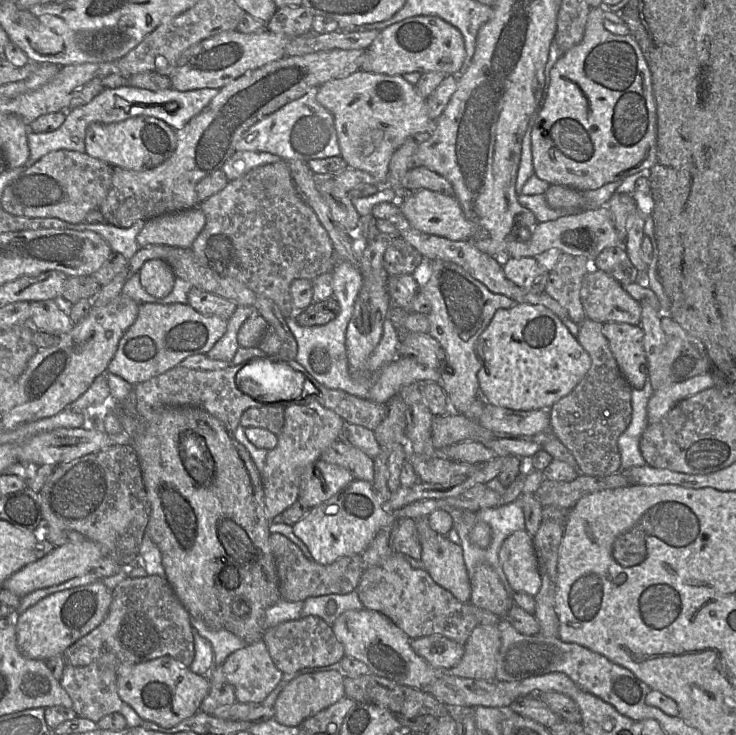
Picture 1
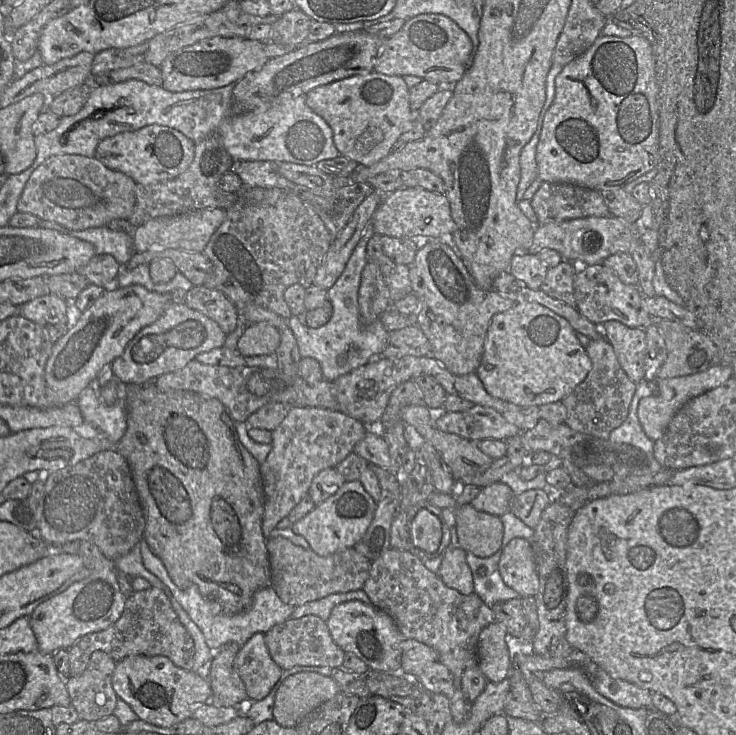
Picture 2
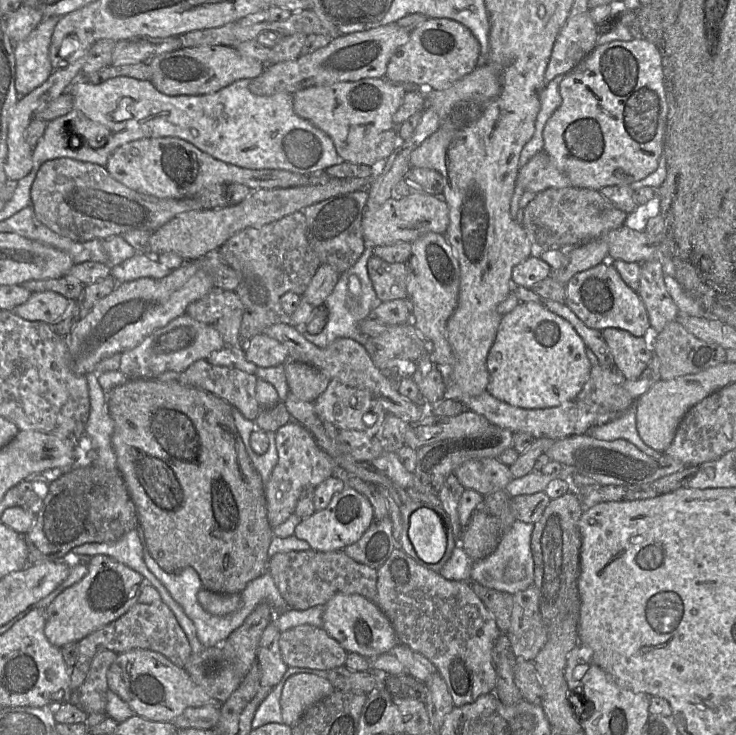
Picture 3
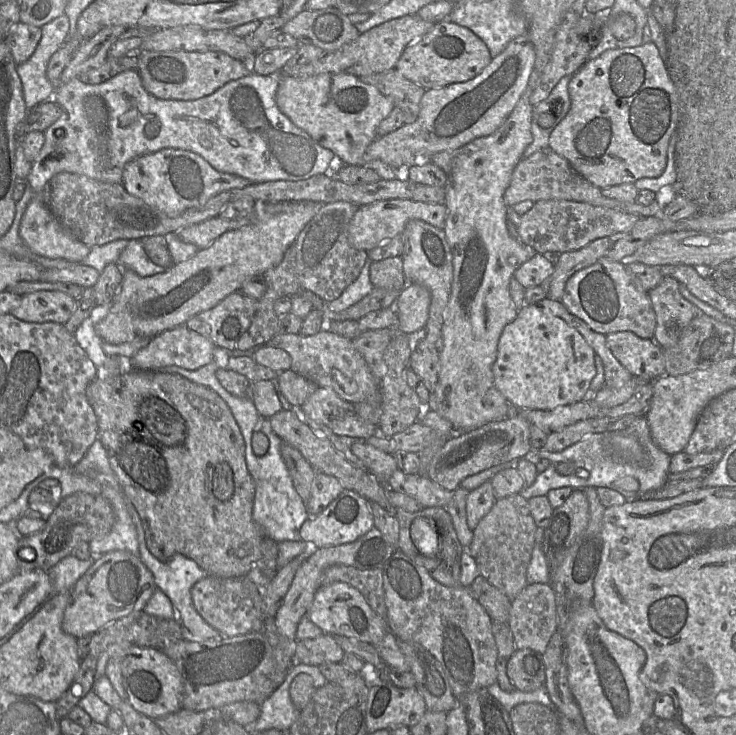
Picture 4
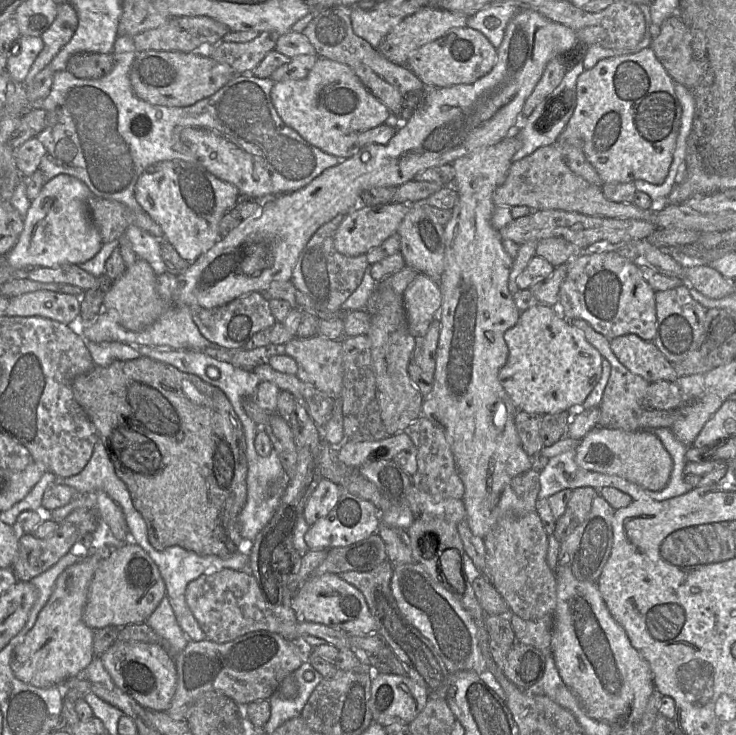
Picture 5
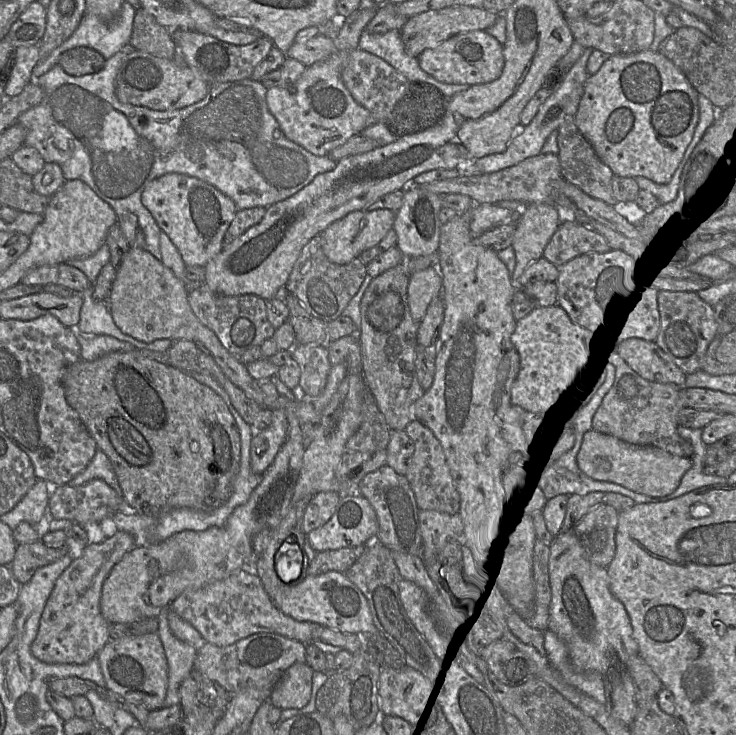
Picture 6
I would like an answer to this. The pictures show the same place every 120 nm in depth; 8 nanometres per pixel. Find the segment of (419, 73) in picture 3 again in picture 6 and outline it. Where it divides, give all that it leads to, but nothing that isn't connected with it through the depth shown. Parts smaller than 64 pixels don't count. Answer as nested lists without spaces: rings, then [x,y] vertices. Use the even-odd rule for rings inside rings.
[[[484,30],[456,34],[418,56],[421,69],[446,84],[478,85],[498,79],[505,65],[503,45]]]

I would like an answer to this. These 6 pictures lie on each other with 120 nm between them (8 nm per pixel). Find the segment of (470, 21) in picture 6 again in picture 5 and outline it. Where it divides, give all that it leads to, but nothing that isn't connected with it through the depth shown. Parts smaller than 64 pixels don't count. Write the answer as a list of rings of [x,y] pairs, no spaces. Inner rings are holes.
[[[426,6],[416,13],[405,17],[381,41],[378,51],[393,64],[404,66],[410,56],[423,45],[443,36],[452,28],[467,27],[468,16],[434,6]]]

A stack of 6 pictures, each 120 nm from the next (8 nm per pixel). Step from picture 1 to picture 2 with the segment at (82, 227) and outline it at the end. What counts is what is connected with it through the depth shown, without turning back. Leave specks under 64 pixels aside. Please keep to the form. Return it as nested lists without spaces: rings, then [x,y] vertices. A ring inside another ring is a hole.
[[[106,226],[85,230],[69,230],[69,235],[87,241],[94,246],[96,255],[112,255],[122,266],[136,252],[133,233],[114,231]]]

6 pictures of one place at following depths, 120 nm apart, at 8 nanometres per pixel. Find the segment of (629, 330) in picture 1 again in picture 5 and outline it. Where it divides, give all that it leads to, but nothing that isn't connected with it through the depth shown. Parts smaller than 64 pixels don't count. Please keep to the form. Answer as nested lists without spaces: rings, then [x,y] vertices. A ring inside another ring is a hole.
[[[625,334],[610,340],[610,347],[630,372],[649,383],[675,382],[678,378],[674,365],[666,359],[653,341],[645,341],[636,334]]]

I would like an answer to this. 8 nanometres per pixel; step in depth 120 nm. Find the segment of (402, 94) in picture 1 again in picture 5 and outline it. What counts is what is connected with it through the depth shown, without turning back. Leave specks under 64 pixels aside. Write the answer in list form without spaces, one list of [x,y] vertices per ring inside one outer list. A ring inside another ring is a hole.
[[[323,57],[318,58],[304,79],[274,82],[270,96],[275,110],[287,126],[313,146],[339,159],[347,159],[356,151],[360,134],[384,124],[391,117],[390,110],[364,86],[347,65]]]

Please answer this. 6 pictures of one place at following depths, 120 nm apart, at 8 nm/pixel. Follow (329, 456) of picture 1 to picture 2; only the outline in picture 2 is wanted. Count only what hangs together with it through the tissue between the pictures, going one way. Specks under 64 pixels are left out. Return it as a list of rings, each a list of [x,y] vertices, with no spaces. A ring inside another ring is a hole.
[[[356,453],[349,454],[335,468],[346,482],[360,482],[366,492],[375,502],[379,502],[383,497],[383,491],[379,481],[371,469],[371,465]]]

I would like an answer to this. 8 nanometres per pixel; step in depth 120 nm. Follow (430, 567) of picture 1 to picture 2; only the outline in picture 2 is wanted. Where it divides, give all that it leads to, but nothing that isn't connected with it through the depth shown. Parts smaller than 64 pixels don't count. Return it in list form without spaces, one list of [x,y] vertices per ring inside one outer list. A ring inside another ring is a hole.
[[[449,546],[444,552],[437,575],[443,583],[463,595],[474,593],[473,576],[466,552],[459,546]]]

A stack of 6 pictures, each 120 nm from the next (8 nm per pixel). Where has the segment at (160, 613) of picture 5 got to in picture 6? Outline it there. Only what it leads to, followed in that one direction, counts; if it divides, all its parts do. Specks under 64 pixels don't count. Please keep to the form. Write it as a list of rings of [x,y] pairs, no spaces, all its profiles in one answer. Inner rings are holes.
[[[167,608],[157,618],[158,635],[162,641],[168,663],[168,684],[163,707],[180,705],[179,687],[182,681],[194,669],[197,647],[176,638],[171,632],[167,620]]]

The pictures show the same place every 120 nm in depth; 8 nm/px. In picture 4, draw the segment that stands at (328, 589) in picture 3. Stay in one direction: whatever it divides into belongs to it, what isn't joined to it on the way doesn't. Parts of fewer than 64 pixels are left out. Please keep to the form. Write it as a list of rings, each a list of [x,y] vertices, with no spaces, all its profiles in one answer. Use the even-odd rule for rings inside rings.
[[[336,564],[323,572],[320,586],[326,586],[334,582],[344,582],[359,590],[371,608],[382,619],[386,618],[387,607],[382,568],[363,570],[353,566]]]

